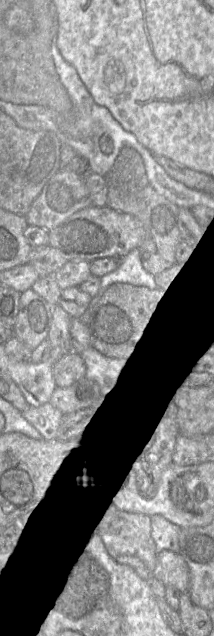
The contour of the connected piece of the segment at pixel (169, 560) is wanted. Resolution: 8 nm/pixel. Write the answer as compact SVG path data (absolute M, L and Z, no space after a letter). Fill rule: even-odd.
M163 550L157 554L157 563L152 576L166 586L172 586L183 592L188 592L190 584L189 568L179 552Z

